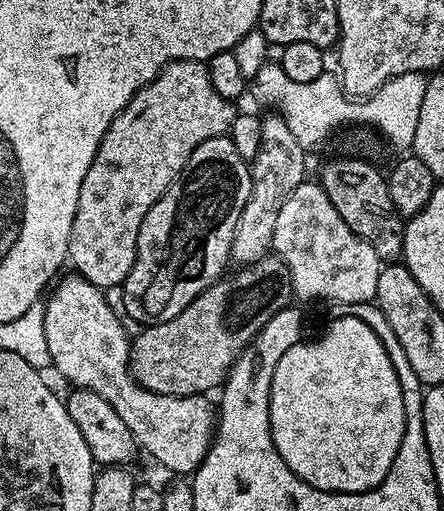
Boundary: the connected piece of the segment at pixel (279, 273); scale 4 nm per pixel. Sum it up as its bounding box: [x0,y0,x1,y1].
[128,252,293,398]

